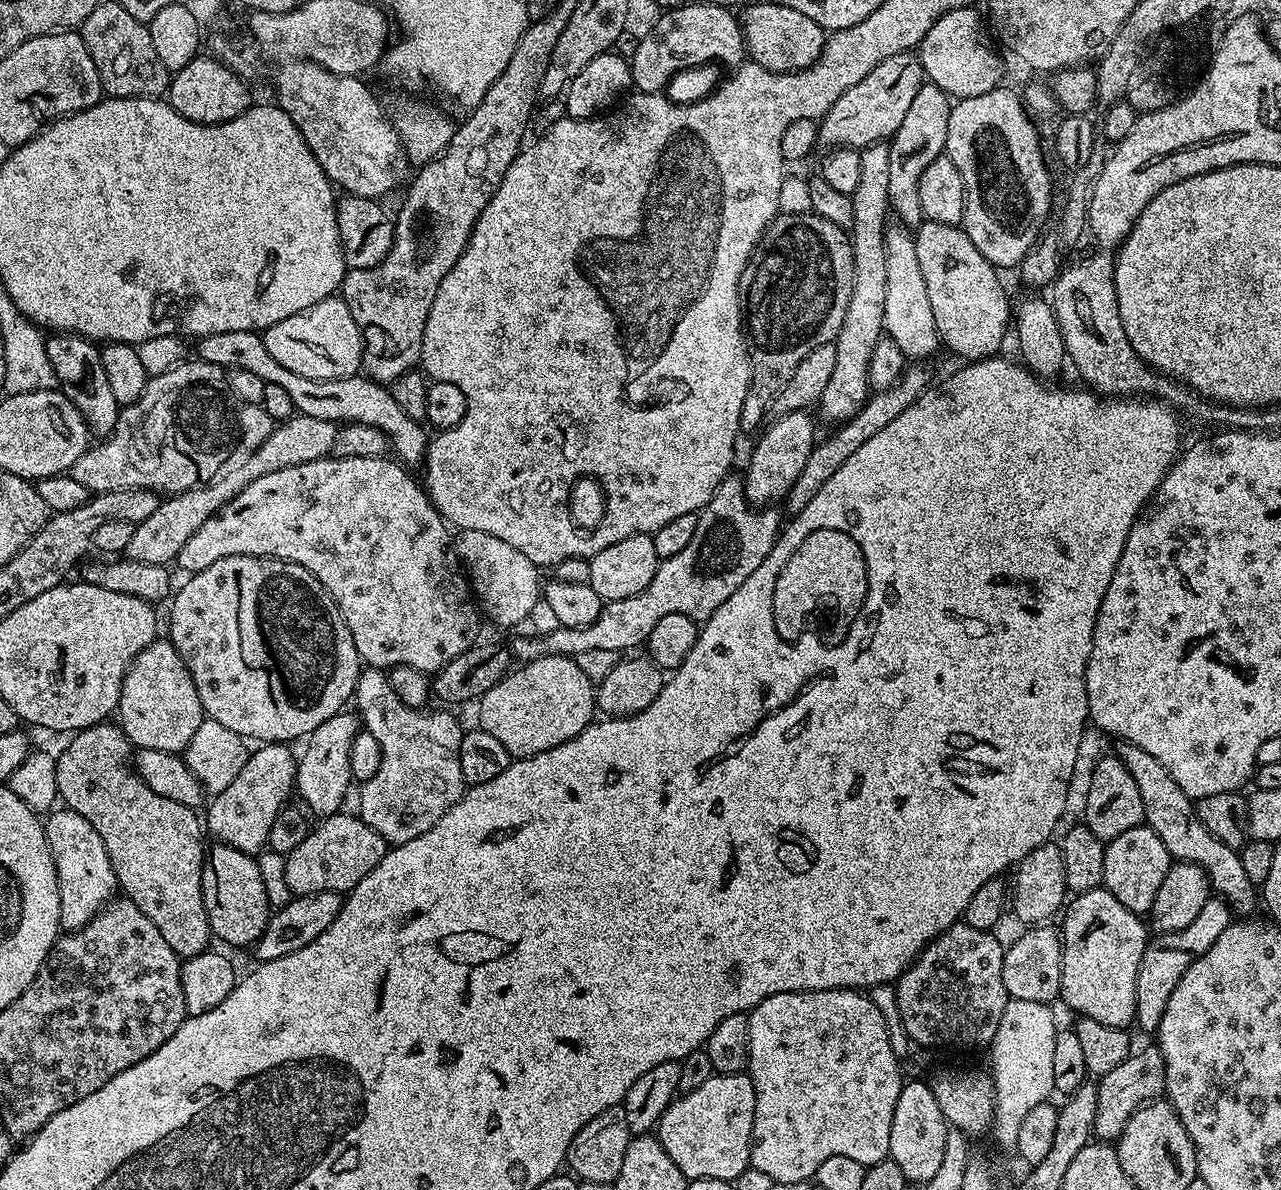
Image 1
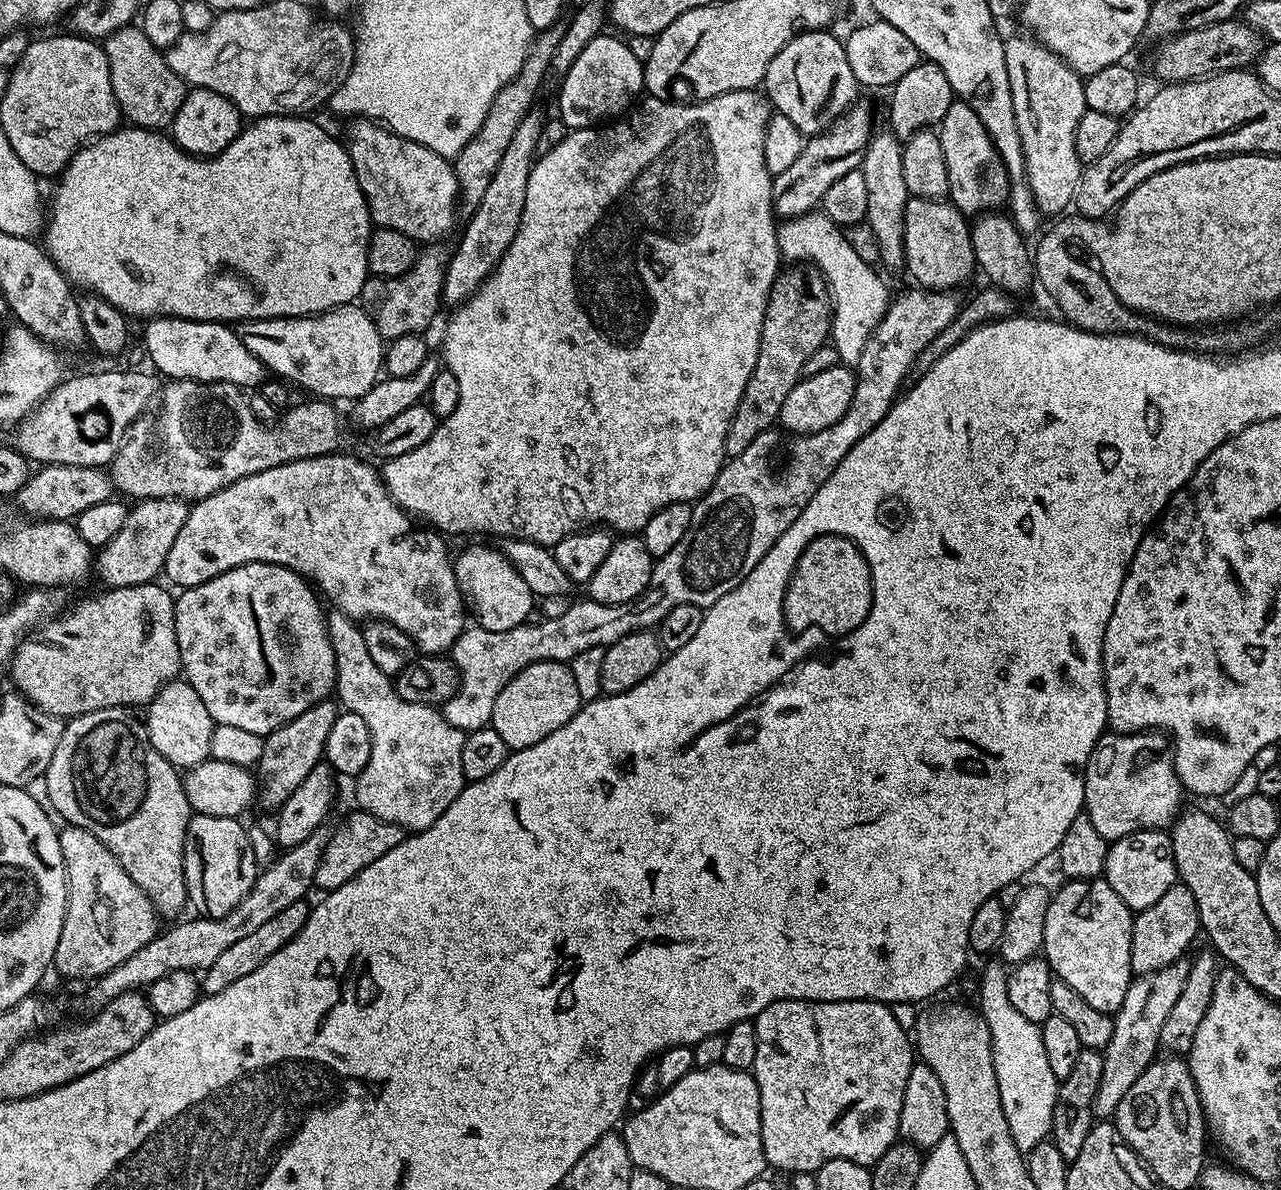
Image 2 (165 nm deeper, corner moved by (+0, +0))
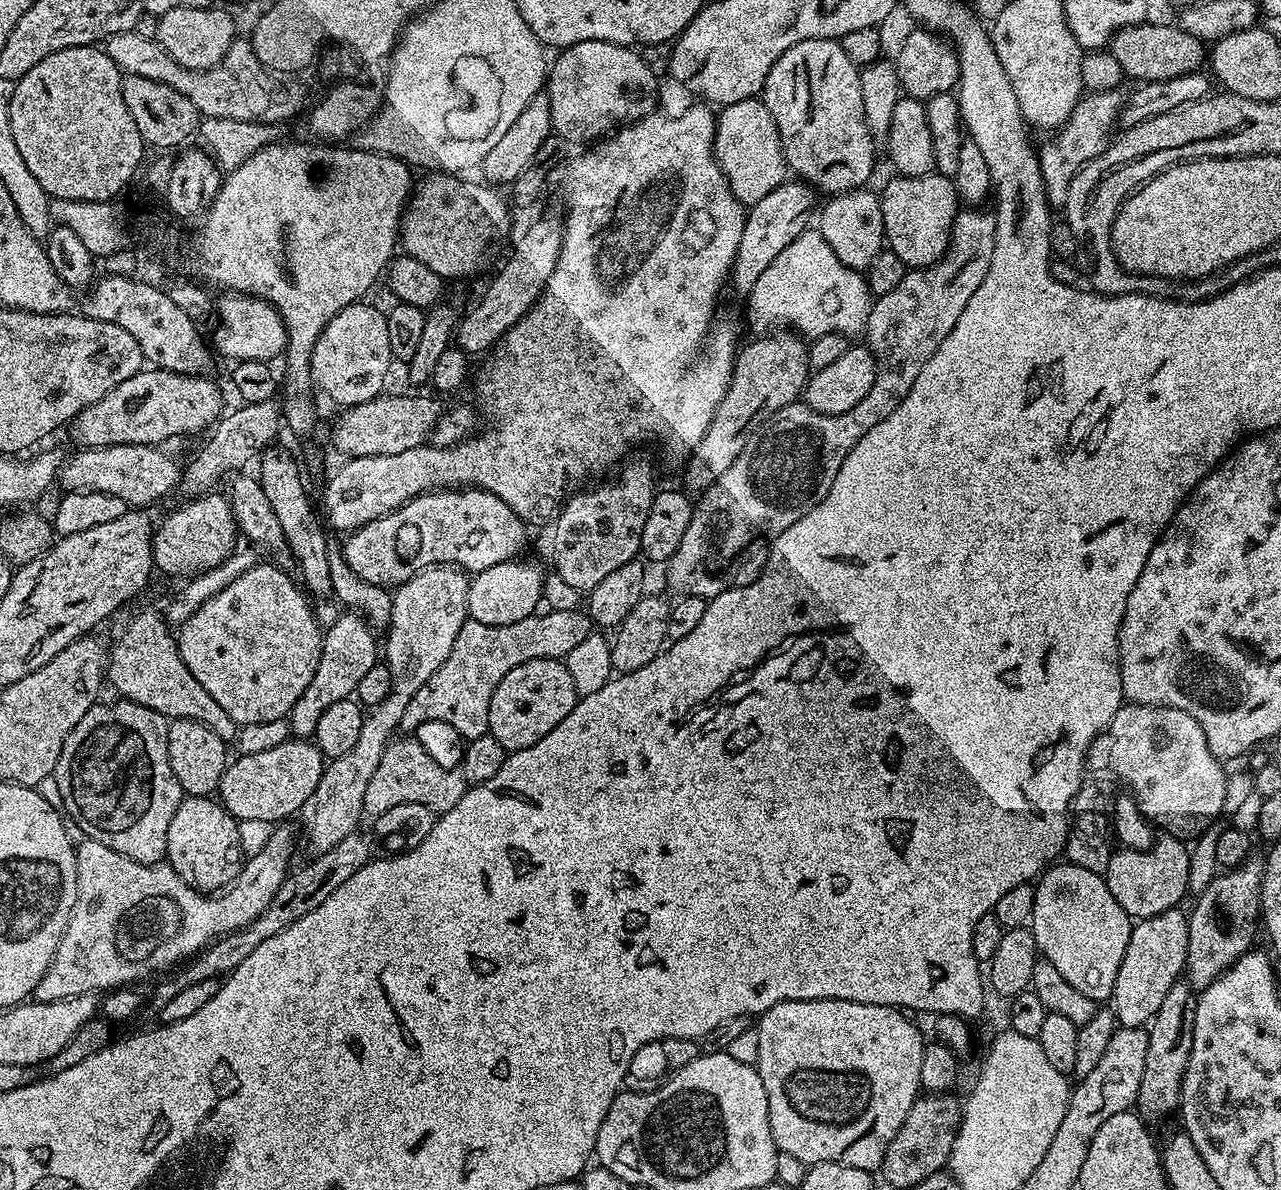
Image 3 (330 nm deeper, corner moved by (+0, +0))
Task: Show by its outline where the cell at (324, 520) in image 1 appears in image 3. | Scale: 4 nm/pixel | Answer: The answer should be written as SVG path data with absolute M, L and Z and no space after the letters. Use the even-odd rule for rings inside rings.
M209 494L189 499L185 508L172 512L164 525L155 529L152 538L152 563L168 576L191 578L218 566L237 547L238 529L236 518L227 495Z

